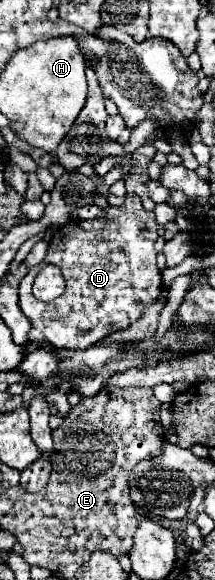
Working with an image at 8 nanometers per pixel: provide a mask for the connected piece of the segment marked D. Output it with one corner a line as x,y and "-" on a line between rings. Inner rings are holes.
127,193
121,207
105,207
97,219
61,225
49,241
43,263
29,269
19,285
21,311
51,345
65,349
86,349
107,335
126,329
141,317
142,306
155,303
162,290
161,271
155,263
157,227
155,213
145,211
135,193
-
49,263
61,269
67,289
61,297
45,303
33,297
31,285
35,275

